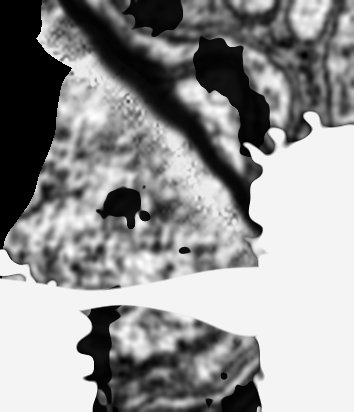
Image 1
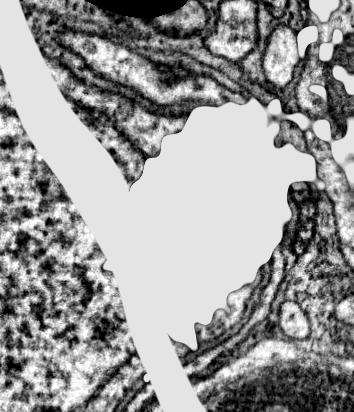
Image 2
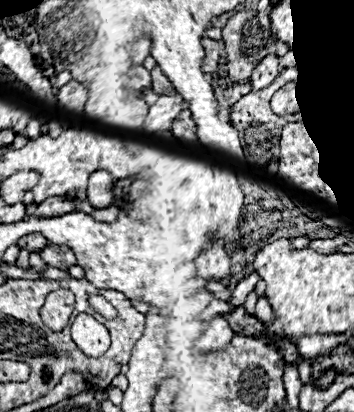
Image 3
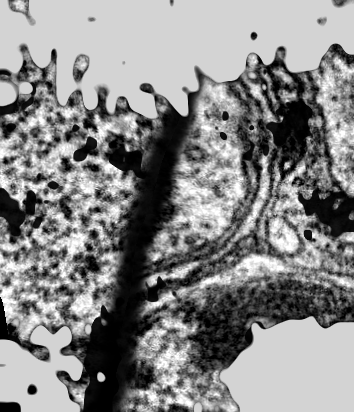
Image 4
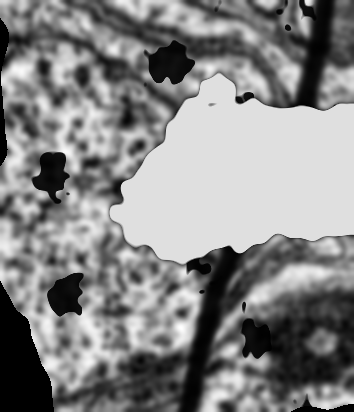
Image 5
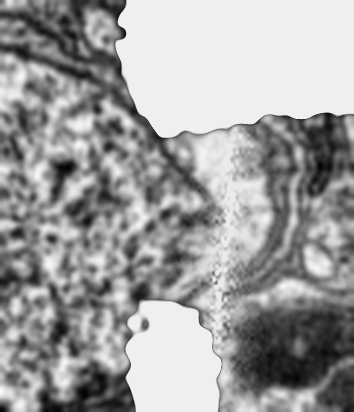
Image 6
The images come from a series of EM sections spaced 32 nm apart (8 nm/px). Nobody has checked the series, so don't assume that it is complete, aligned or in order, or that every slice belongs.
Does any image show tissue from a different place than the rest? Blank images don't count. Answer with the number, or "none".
3

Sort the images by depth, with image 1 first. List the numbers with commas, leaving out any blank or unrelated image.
1, 5, 2, 4, 6

